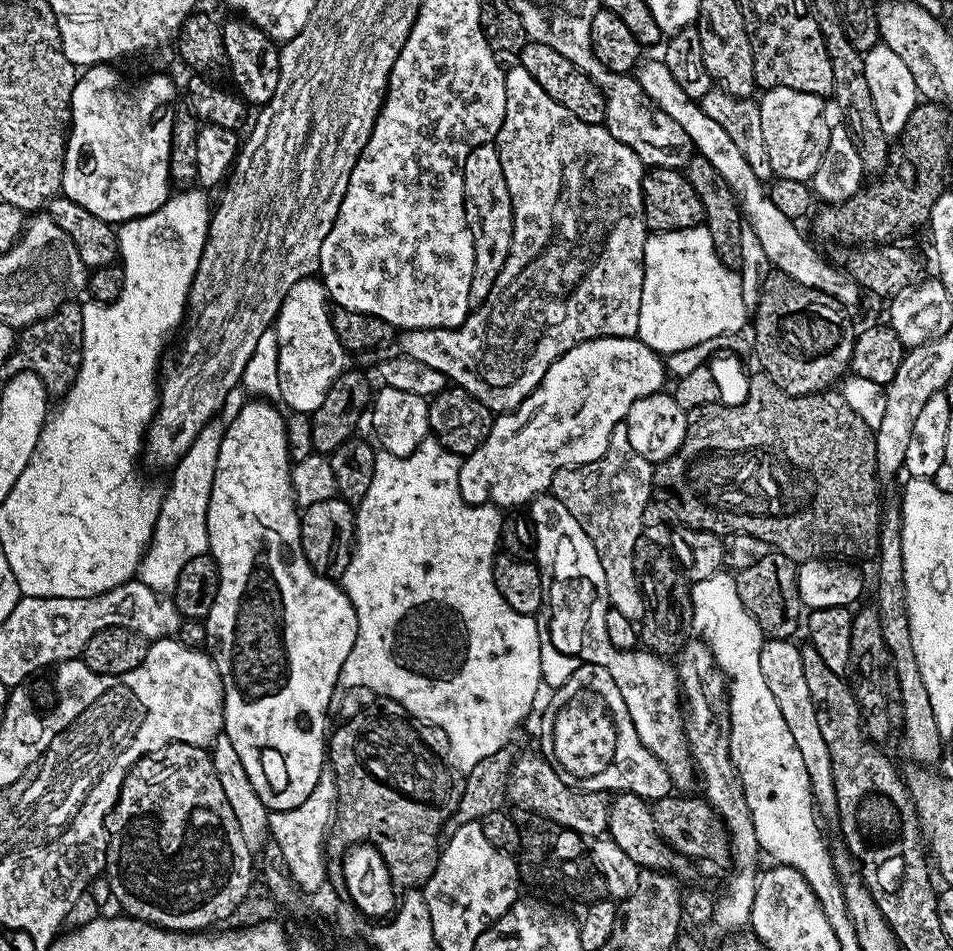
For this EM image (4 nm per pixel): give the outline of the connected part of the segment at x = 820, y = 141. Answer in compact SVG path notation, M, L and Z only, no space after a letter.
M770 88L759 97L762 114L762 135L766 138L766 151L770 154L770 166L779 178L811 181L814 170L818 170L818 162L822 162L822 154L826 154L830 121L824 113L825 97L815 96L793 88Z

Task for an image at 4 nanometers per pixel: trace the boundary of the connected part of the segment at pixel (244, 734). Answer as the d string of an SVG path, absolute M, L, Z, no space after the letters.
M252 398L249 404L240 408L240 413L231 421L227 421L222 450L218 450L218 470L214 470L214 486L210 490L210 506L208 507L208 552L216 559L220 571L218 598L214 598L214 606L210 606L210 614L203 621L204 636L208 639L206 651L212 657L214 666L220 675L224 687L224 731L230 738L234 750L238 750L238 758L242 758L242 766L246 770L246 778L250 778L258 798L269 812L278 810L294 810L301 802L310 798L310 790L318 782L320 773L326 768L326 732L324 736L324 719L328 716L328 707L333 707L334 697L338 692L342 662L346 662L346 654L354 646L354 638L358 634L358 618L350 598L337 581L320 576L306 562L306 554L300 541L300 512L296 495L292 493L292 461L288 459L288 443L284 429L285 417L280 416L281 409L272 402Z

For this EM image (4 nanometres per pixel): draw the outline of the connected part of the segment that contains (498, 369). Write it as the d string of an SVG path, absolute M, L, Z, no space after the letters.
M514 66L512 69L509 67L505 71L504 81L506 82L506 118L502 118L502 126L498 130L494 143L498 150L498 158L502 162L502 175L506 177L506 190L510 190L512 203L512 241L506 262L486 302L471 309L468 317L458 327L410 328L401 331L394 344L394 348L397 348L395 351L399 355L408 356L415 362L422 362L423 365L440 371L455 387L465 388L493 414L503 414L518 407L540 385L546 370L550 370L552 363L574 346L603 336L636 336L644 281L644 244L650 235L648 227L644 224L642 202L642 182L646 167L639 160L638 154L630 146L623 145L614 138L604 124L582 122L570 110L566 110L565 106L560 106L521 66Z

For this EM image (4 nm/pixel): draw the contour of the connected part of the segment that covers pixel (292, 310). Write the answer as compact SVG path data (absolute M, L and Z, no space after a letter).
M309 278L290 286L290 294L280 307L274 325L278 346L278 384L281 387L279 399L283 407L292 412L318 410L326 399L326 394L345 371L346 353L338 334L334 334L328 292L323 280Z

